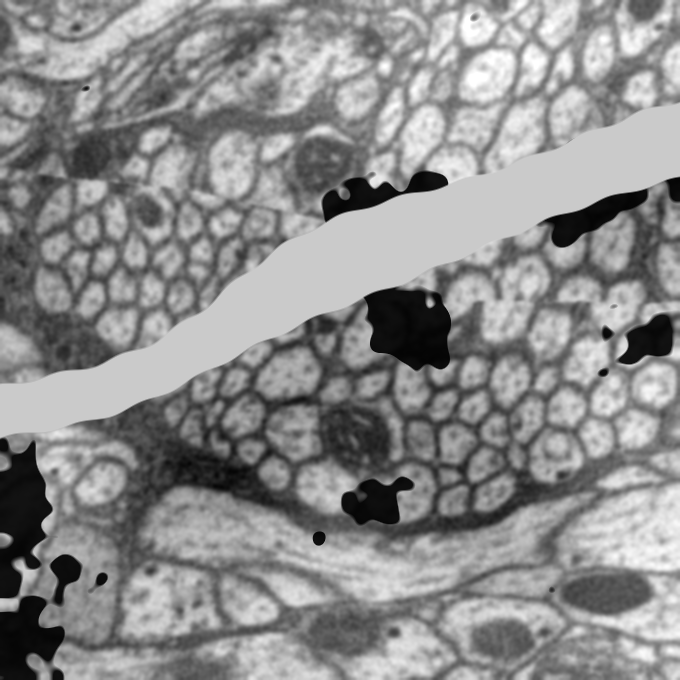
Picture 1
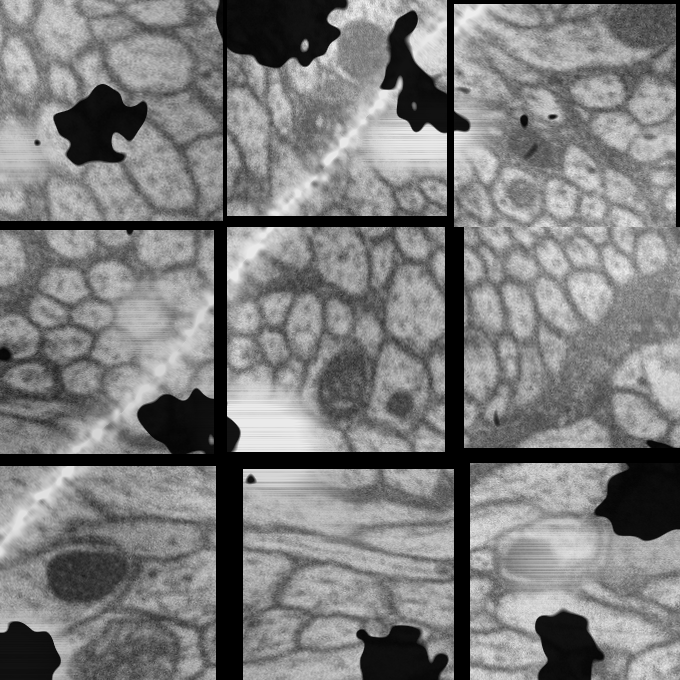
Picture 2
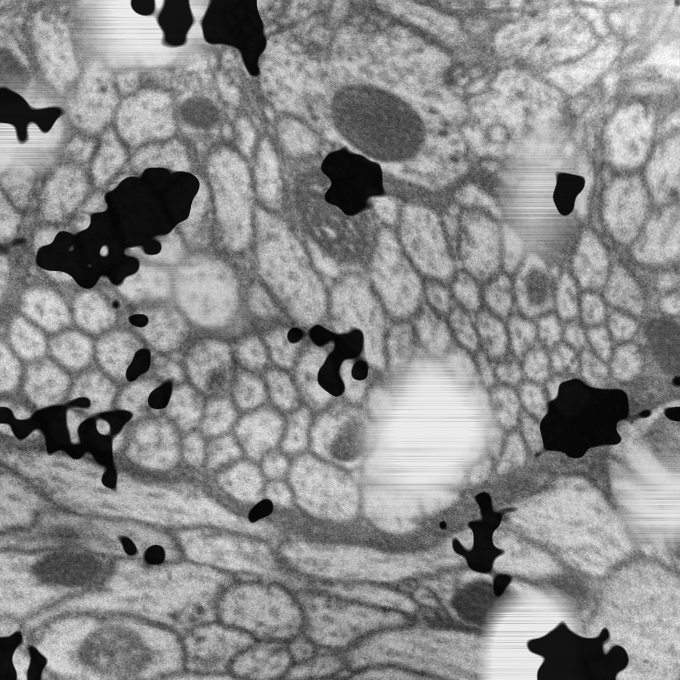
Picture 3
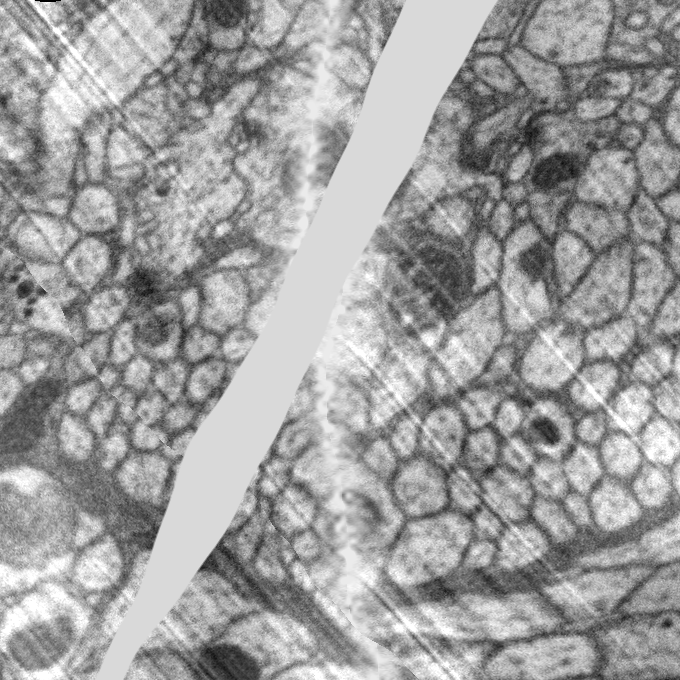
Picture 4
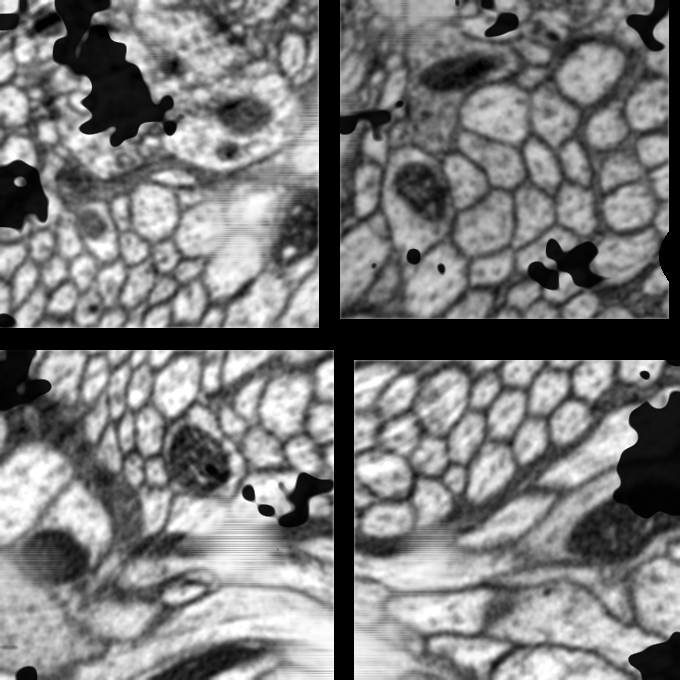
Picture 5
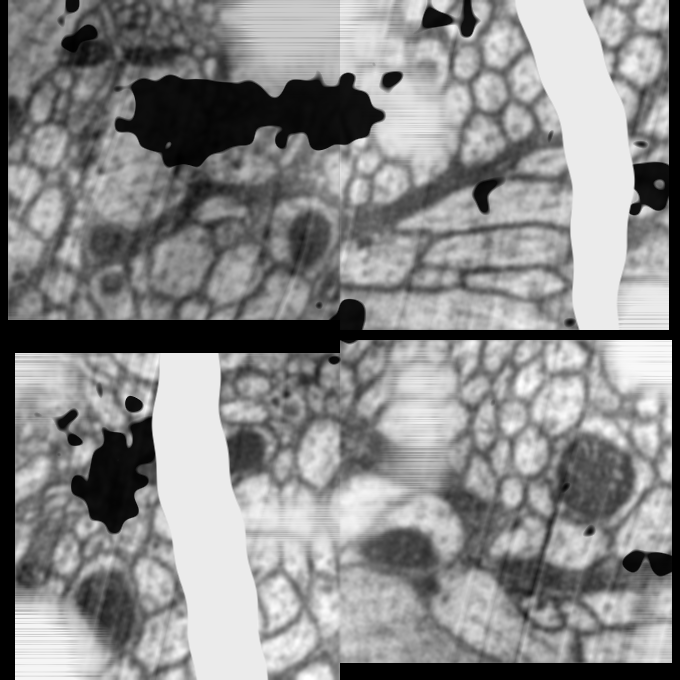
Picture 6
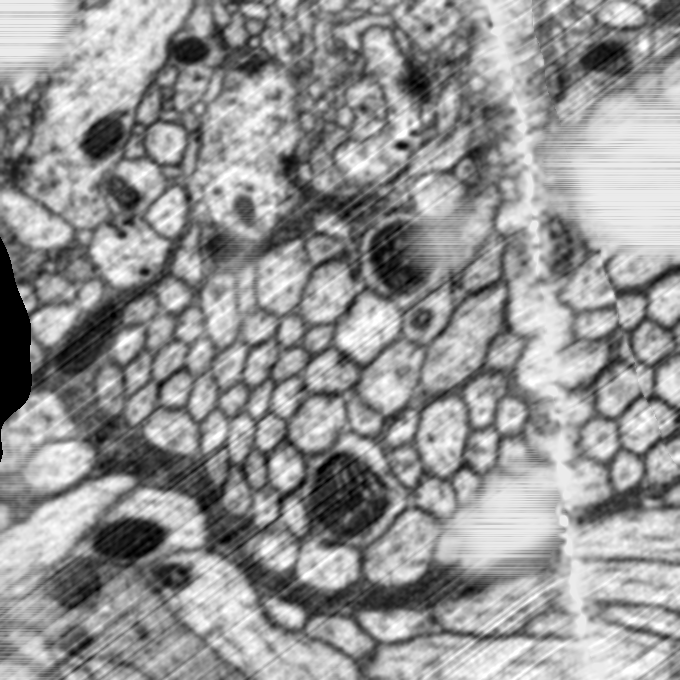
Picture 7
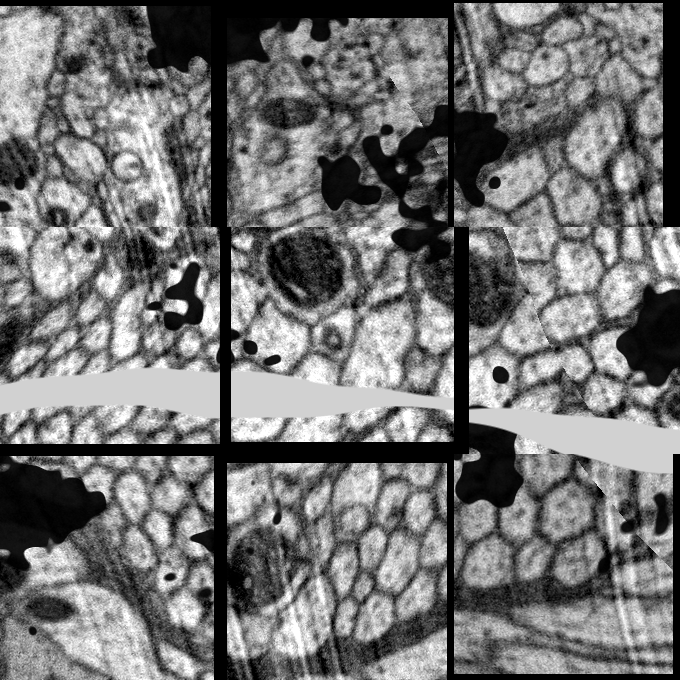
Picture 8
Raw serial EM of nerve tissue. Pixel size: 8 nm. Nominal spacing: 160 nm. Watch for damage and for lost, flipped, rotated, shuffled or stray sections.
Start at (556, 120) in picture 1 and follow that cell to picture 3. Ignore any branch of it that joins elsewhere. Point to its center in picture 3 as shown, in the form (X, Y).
(66, 187)

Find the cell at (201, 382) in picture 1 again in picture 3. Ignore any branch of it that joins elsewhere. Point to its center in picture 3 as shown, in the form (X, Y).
(506, 405)

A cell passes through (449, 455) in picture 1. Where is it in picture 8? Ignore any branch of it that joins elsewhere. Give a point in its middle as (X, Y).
(399, 561)

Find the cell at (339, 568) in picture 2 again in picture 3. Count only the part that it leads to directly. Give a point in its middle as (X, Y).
(271, 613)

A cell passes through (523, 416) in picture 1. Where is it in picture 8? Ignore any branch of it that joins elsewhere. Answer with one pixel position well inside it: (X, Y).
(477, 516)

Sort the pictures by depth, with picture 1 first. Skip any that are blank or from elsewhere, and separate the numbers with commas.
1, 2, 3, 4, 5, 6, 7, 8

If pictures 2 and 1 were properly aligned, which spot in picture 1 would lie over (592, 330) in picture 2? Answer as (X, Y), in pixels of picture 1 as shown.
(134, 418)

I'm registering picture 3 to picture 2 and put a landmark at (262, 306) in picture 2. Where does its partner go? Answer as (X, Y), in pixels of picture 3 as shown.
(269, 331)

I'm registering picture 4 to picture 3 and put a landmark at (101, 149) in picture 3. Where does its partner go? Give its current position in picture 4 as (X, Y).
(648, 190)

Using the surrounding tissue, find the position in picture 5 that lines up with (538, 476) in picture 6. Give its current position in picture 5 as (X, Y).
(153, 468)

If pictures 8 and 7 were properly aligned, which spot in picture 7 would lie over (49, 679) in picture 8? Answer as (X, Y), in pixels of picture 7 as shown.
(148, 643)

